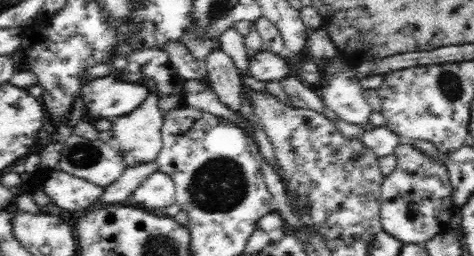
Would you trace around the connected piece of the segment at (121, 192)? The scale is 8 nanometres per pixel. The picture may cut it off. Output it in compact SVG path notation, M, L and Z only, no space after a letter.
M146 163L146 165L136 165L134 169L128 169L122 173L122 177L118 177L116 183L108 185L102 195L100 201L106 205L122 205L134 191L136 187L140 187L140 183L150 177L152 173L156 173L156 163Z

